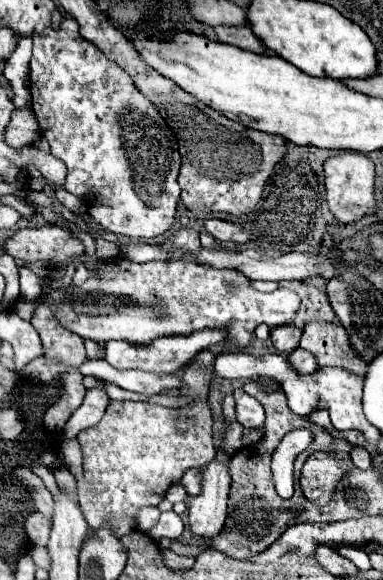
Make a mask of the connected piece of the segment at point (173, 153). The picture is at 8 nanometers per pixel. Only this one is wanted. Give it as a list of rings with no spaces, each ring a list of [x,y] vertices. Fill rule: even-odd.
[[[65,18],[59,30],[49,28],[49,32],[33,34],[29,90],[33,102],[31,108],[41,126],[41,134],[49,140],[51,154],[67,164],[65,188],[83,200],[87,198],[91,218],[105,230],[129,238],[155,238],[167,232],[179,202],[177,176],[181,156],[177,140],[151,100],[135,88],[131,76],[107,60],[95,44],[85,40],[73,18]]]

